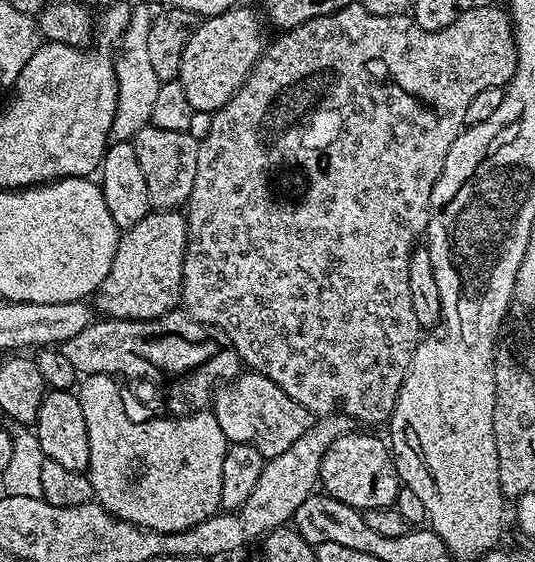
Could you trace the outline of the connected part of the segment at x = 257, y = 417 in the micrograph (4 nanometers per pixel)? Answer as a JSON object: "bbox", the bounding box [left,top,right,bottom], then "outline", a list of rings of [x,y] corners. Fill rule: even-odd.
{"bbox":[218,372,309,450],"outline":[[[247,372],[224,385],[218,391],[219,423],[228,443],[250,442],[258,450],[277,450],[293,444],[298,434],[302,434],[309,425],[309,415],[306,408],[293,401],[288,394],[281,392],[277,384],[264,381],[254,373]]]}

